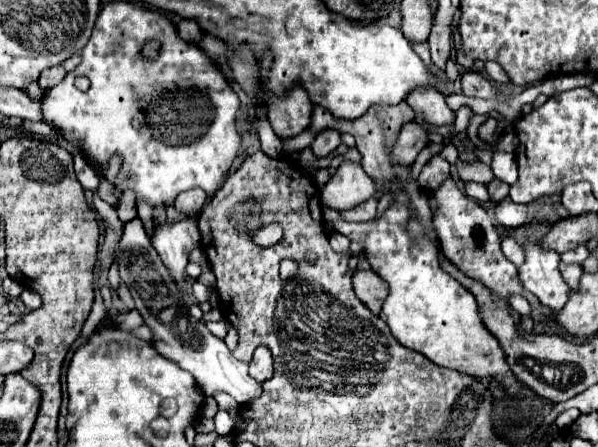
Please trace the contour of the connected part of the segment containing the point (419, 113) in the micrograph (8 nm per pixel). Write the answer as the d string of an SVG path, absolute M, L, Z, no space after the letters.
M415 89L411 97L407 99L411 109L415 111L415 121L423 121L433 127L445 127L453 125L455 113L445 103L445 97L441 93L435 93L435 89Z

